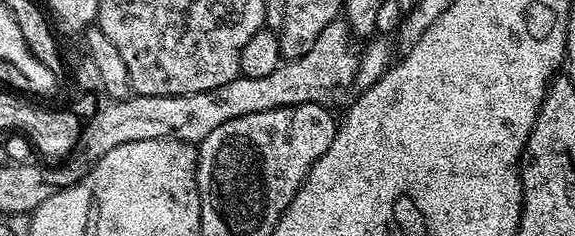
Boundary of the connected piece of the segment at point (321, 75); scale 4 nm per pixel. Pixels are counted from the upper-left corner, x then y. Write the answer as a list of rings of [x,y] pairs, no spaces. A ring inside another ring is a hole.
[[[338,18],[329,22],[325,30],[321,31],[313,46],[307,54],[292,60],[284,59],[269,74],[261,78],[249,78],[242,74],[234,76],[225,86],[213,86],[213,90],[205,90],[201,94],[181,94],[180,96],[137,96],[130,95],[123,100],[123,108],[119,108],[119,124],[123,122],[123,138],[129,138],[129,142],[149,142],[150,140],[180,140],[186,144],[198,145],[217,126],[225,126],[233,118],[245,118],[245,114],[257,114],[274,108],[292,108],[298,104],[322,104],[335,106],[335,103],[343,95],[350,93],[354,86],[354,76],[357,74],[360,49],[355,49],[357,43],[351,27],[346,19]]]

